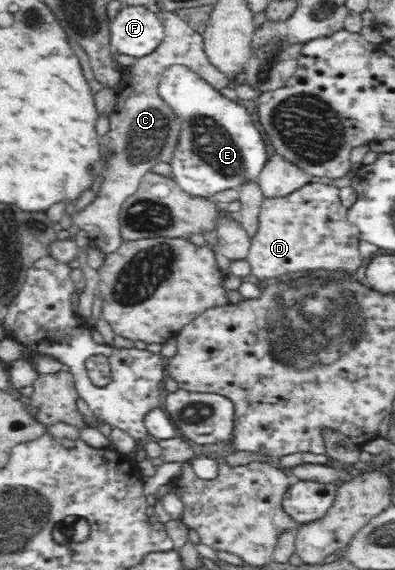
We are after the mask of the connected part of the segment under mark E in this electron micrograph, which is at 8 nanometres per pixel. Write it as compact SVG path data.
M183 65L159 72L159 94L174 113L181 115L181 135L173 161L173 180L183 190L212 197L222 190L237 189L256 182L268 160L266 142L254 125L246 104L233 102Z

